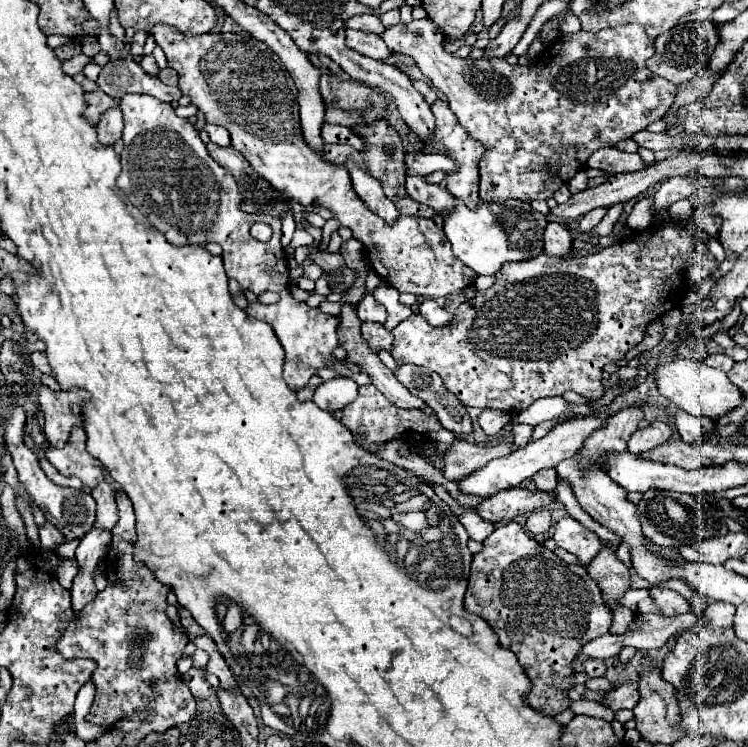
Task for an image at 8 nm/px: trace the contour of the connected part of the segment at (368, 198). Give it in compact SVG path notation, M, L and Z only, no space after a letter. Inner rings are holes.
M347 160L345 168L349 170L349 176L351 176L351 182L353 182L353 190L365 202L365 206L369 206L371 212L377 212L377 216L381 216L383 220L389 220L393 224L393 220L397 218L399 212L397 212L395 204L383 194L381 182L377 178L369 176L367 172L363 172L353 160Z

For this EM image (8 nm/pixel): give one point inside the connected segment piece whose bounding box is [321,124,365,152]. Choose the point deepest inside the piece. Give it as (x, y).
(340, 134)

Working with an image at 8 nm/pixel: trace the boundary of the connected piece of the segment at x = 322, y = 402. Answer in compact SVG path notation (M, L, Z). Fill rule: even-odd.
M335 378L323 382L313 396L313 402L327 412L337 412L357 398L357 384L351 378Z

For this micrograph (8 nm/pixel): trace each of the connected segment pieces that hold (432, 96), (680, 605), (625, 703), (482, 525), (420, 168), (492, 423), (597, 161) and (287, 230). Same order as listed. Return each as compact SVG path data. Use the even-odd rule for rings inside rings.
M417 80L417 82L413 82L413 86L417 88L417 92L421 92L421 96L425 96L425 102L431 105L433 104L433 100L437 100L436 91L430 87L425 82L421 82L421 80Z
M649 588L649 596L659 608L661 616L681 616L691 610L691 604L677 592L667 588Z
M623 682L621 686L617 686L615 690L611 690L607 696L605 696L605 702L603 706L617 712L617 710L625 710L625 708L635 708L637 706L637 700L639 700L639 688L637 688L637 682Z
M465 510L459 520L461 520L461 524L465 526L465 530L469 532L469 536L471 536L473 540L477 540L477 542L483 542L483 540L493 532L493 524L477 518L473 510Z
M409 152L405 156L405 166L407 166L407 176L409 174L431 174L435 170L457 170L457 164L447 158L447 156L439 156L439 154L421 154L421 152Z
M483 410L483 412L479 414L479 424L481 424L483 432L489 434L489 436L501 432L503 426L511 421L511 414L500 410Z
M615 146L601 148L593 152L587 162L589 168L599 168L605 174L621 174L621 172L637 172L643 168L643 160L639 154L627 154L617 150Z
M285 214L282 218L281 245L285 249L290 244L296 229L296 222L292 214Z

